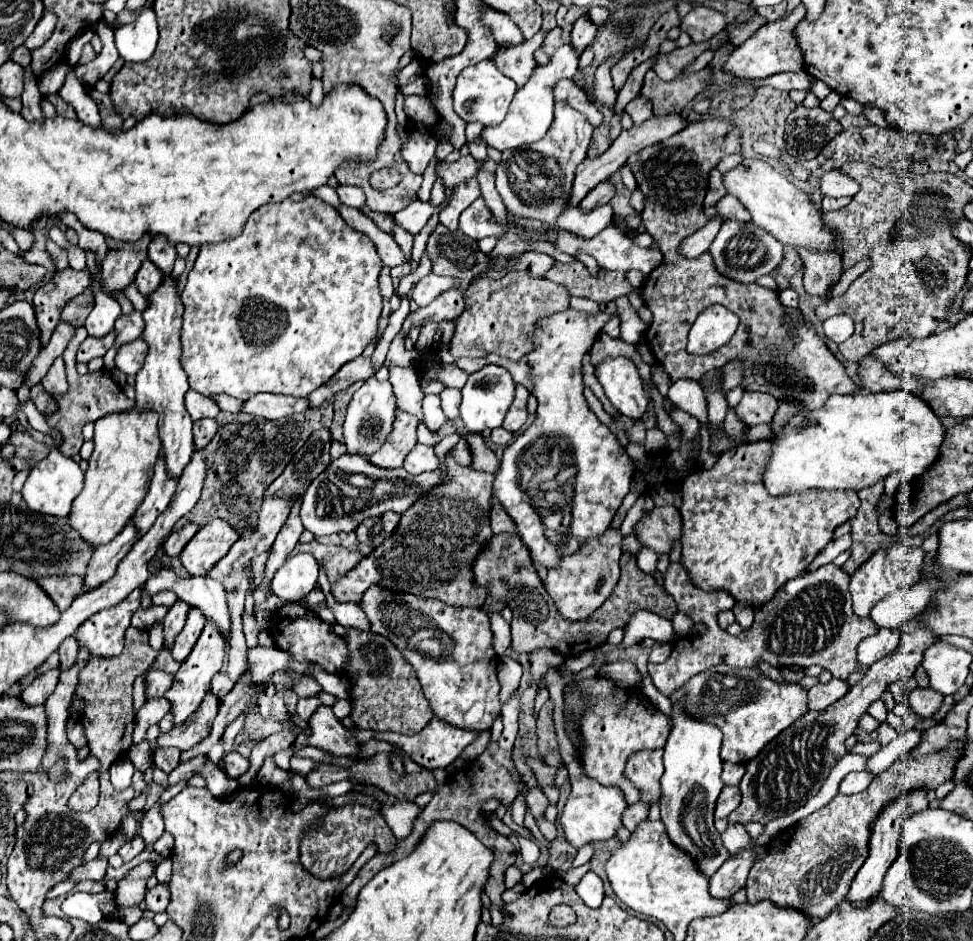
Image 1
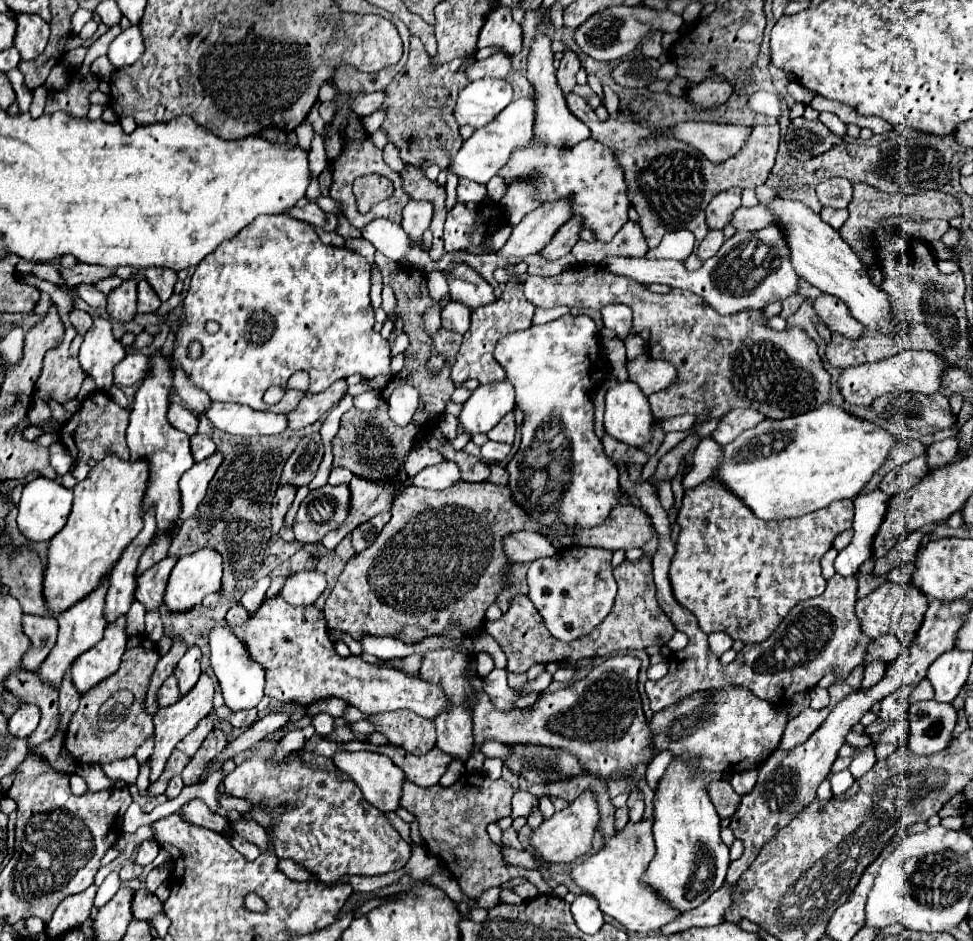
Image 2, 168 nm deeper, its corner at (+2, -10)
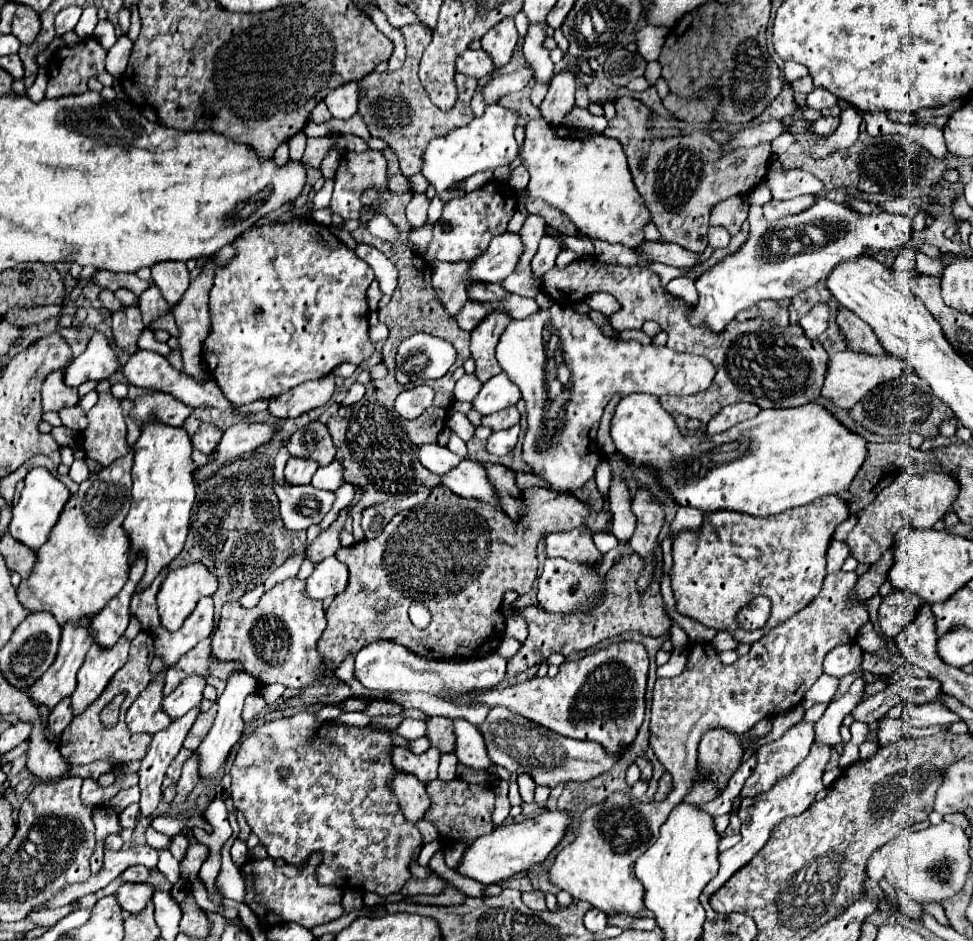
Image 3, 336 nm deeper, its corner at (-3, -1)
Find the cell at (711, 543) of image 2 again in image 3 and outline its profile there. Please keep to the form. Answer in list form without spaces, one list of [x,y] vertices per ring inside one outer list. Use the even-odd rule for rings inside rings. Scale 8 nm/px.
[[[831,495],[811,505],[803,505],[799,509],[789,509],[787,513],[779,513],[779,517],[751,517],[747,513],[735,511],[711,511],[703,515],[703,525],[695,531],[681,531],[673,539],[673,569],[671,569],[671,587],[675,593],[677,611],[693,617],[695,621],[703,623],[705,627],[725,629],[729,631],[739,643],[753,643],[763,637],[773,627],[781,625],[785,619],[801,611],[813,597],[819,595],[827,569],[825,569],[825,553],[833,531],[839,523],[849,517],[849,505],[845,499]],[[759,595],[767,595],[773,603],[771,617],[763,629],[757,631],[743,631],[735,619],[739,607],[747,605]]]

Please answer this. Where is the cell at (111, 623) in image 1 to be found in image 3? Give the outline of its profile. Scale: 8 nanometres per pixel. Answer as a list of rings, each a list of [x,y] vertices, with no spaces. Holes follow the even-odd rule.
[[[121,637],[113,647],[101,647],[97,643],[91,645],[77,673],[77,689],[71,695],[75,715],[87,709],[87,705],[91,705],[101,695],[109,679],[125,665],[127,653],[129,653],[127,637]]]

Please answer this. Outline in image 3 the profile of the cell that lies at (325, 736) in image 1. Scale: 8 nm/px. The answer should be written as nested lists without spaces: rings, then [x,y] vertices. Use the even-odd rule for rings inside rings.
[[[395,771],[391,777],[391,793],[399,799],[399,807],[409,821],[419,821],[427,811],[429,797],[425,791],[425,783],[421,783],[415,775]]]

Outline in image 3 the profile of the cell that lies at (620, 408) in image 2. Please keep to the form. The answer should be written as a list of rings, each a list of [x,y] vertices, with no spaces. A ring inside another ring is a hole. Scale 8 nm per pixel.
[[[631,393],[615,407],[611,419],[611,437],[617,451],[621,451],[635,467],[651,465],[657,469],[661,485],[671,491],[679,505],[693,505],[701,513],[731,509],[755,517],[779,515],[787,509],[807,505],[819,497],[847,491],[869,455],[867,439],[847,429],[819,403],[807,403],[793,409],[763,409],[757,417],[743,421],[725,433],[697,439],[681,437],[673,417],[659,405],[659,397],[649,393]]]

